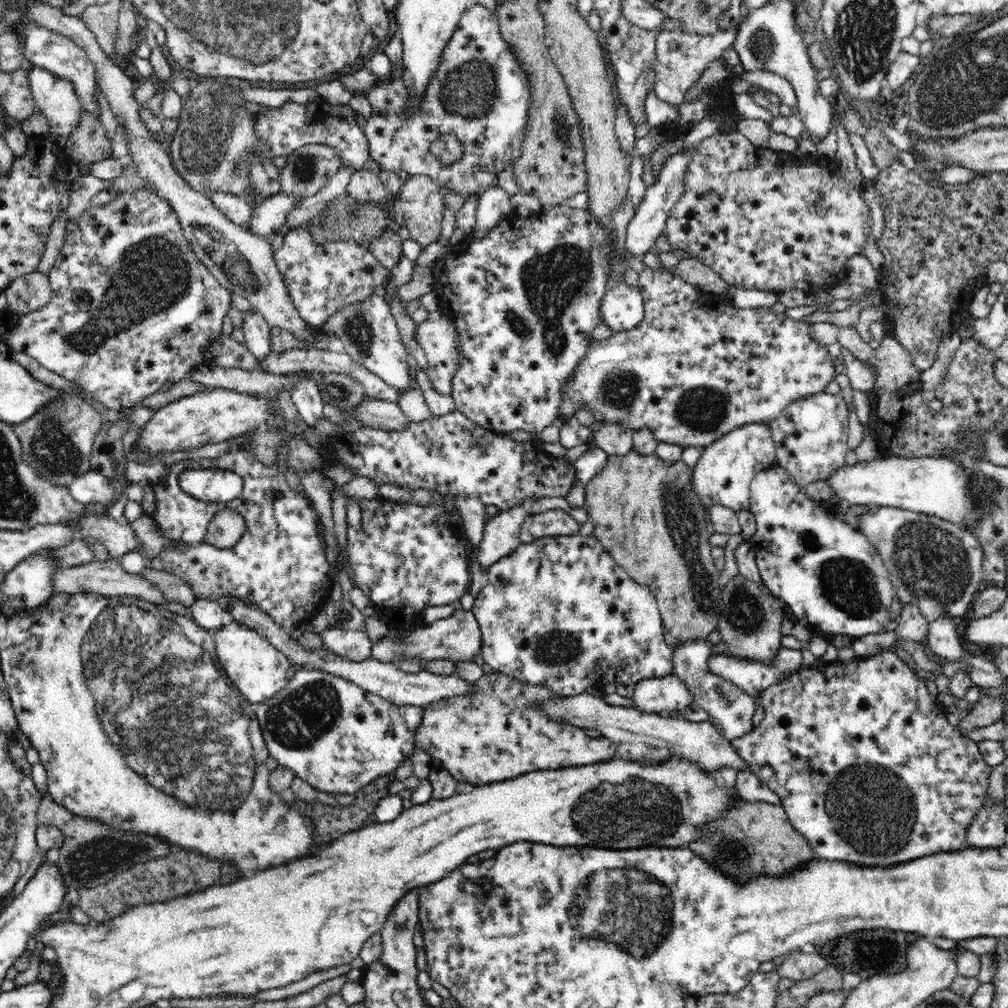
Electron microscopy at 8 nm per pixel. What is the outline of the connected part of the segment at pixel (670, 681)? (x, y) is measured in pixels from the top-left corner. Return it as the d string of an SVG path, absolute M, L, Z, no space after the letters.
M674 674L660 678L652 677L636 683L631 699L639 712L657 715L683 711L693 702L688 687Z

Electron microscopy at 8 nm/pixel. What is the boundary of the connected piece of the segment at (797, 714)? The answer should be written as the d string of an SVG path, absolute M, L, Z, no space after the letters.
M880 651L867 658L852 658L849 663L833 661L826 664L818 661L805 669L796 669L783 681L769 686L762 694L764 719L755 726L747 737L732 740L732 746L740 759L744 761L759 780L780 797L781 805L791 819L792 827L810 842L812 850L816 850L816 858L824 860L842 860L862 866L874 868L890 868L908 861L930 857L933 854L959 851L965 848L966 826L971 816L983 803L983 795L988 790L992 766L983 760L977 742L959 732L947 720L948 710L939 703L934 695L930 695L926 687L926 679L918 677L908 664L891 651Z

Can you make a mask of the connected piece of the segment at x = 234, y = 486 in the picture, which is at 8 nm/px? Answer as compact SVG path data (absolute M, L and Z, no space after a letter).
M228 469L185 470L177 480L180 489L196 500L204 502L230 502L244 491L244 479Z

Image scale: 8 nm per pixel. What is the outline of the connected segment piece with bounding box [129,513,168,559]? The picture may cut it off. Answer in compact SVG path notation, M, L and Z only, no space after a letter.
M145 513L130 522L129 525L134 529L136 533L136 539L138 539L138 552L145 559L154 559L159 556L161 548L168 546L168 539L164 539L154 523L152 516L146 515Z

